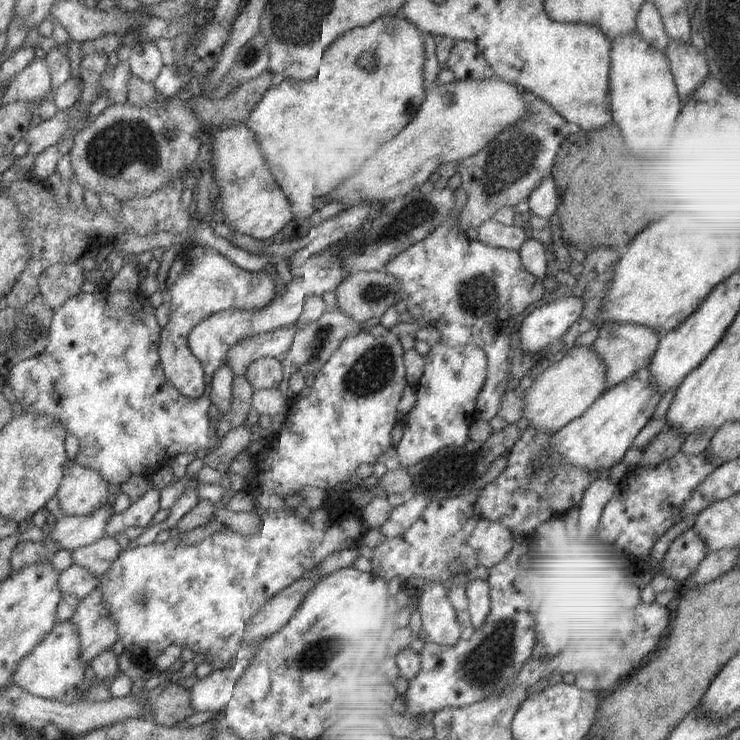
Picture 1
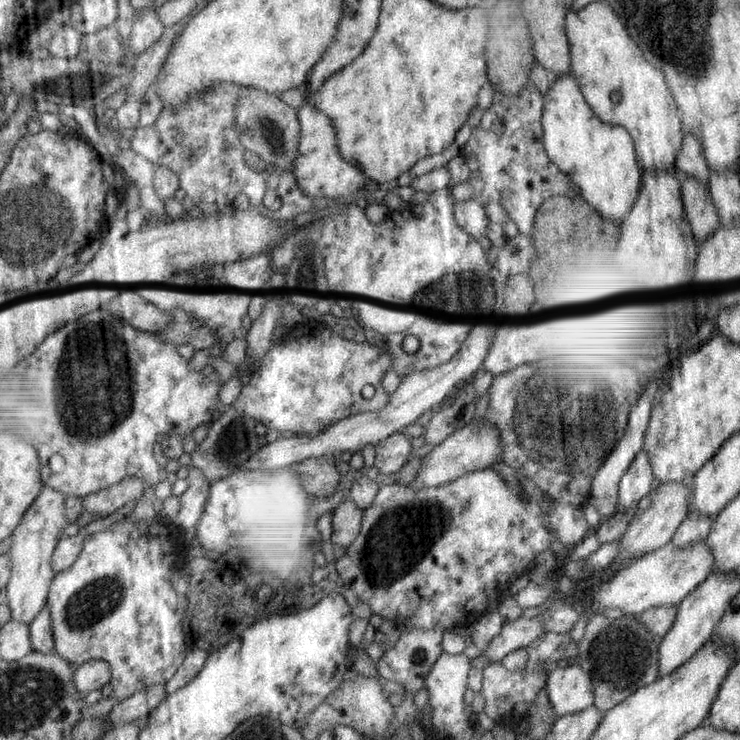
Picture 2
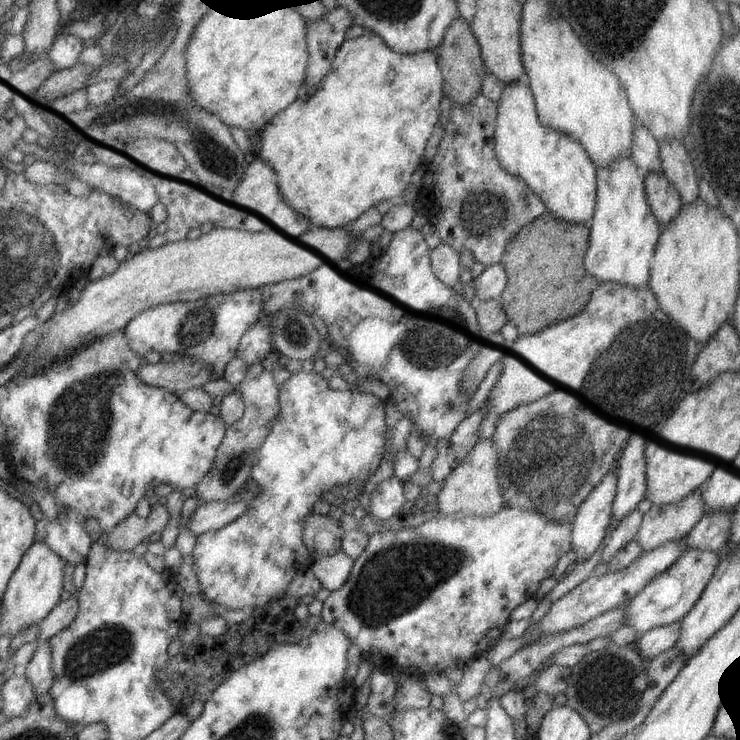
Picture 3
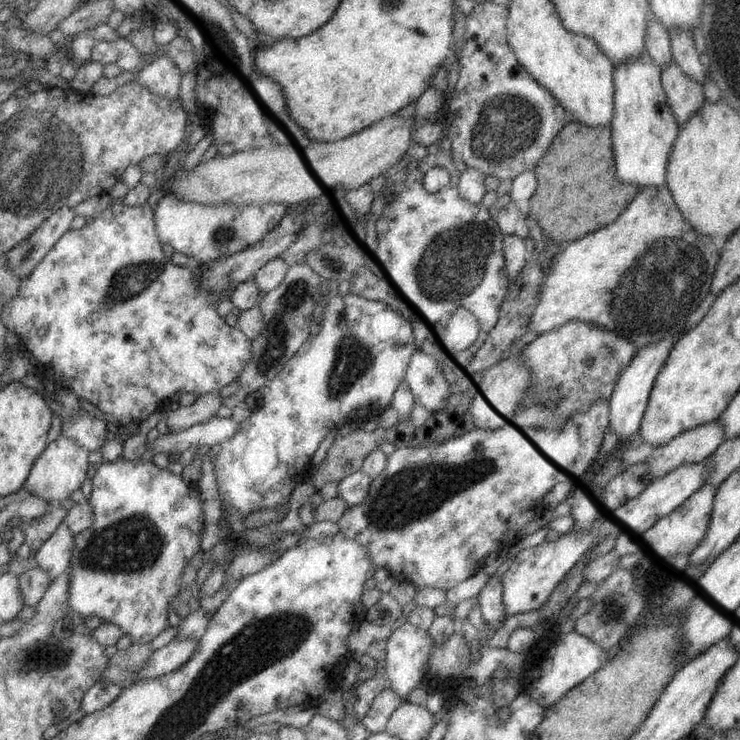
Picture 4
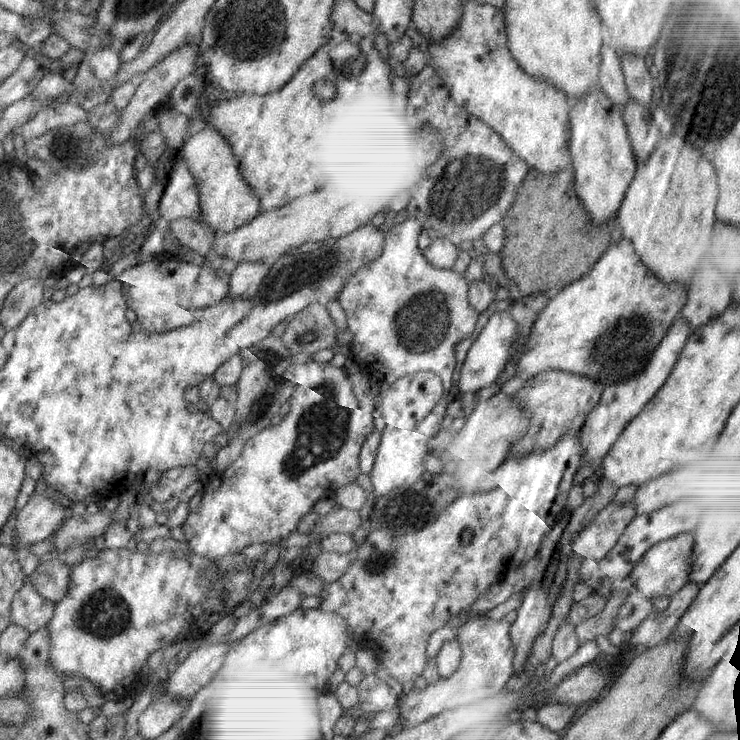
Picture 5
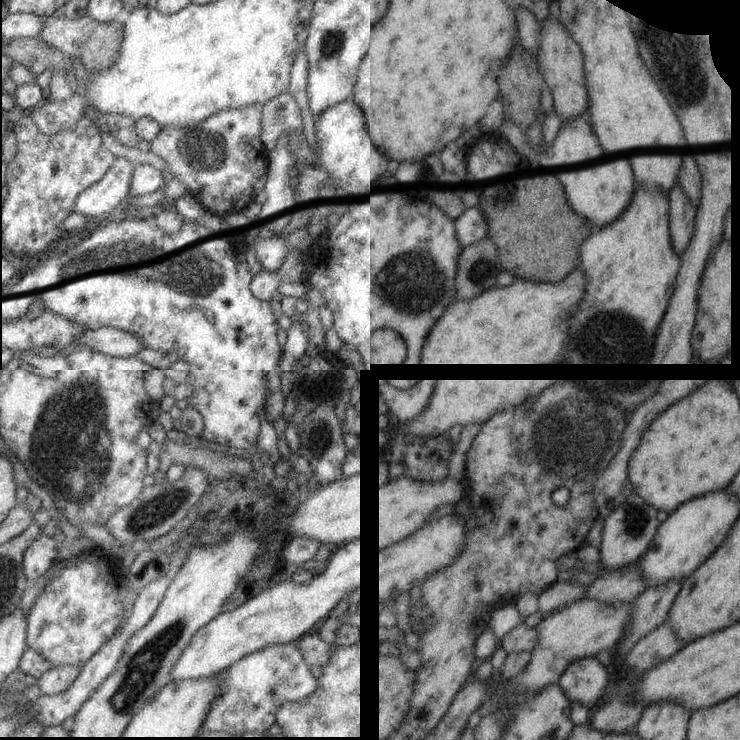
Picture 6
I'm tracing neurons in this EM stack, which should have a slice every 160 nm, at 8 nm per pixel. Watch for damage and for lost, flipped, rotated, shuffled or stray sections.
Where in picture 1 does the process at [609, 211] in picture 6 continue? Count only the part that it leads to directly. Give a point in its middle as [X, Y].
[566, 63]

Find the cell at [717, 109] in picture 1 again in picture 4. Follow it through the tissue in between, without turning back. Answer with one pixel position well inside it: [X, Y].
[711, 170]

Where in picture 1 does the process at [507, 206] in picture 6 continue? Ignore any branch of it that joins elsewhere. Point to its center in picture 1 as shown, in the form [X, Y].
[606, 194]

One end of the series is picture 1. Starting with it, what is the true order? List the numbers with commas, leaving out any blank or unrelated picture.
1, 5, 4, 3, 2, 6

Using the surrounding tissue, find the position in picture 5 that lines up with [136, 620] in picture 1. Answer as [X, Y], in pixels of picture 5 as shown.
[100, 637]

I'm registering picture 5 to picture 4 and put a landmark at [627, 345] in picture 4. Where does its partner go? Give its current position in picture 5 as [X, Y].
[588, 406]

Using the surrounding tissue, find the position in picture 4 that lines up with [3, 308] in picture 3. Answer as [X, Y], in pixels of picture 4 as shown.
[25, 211]

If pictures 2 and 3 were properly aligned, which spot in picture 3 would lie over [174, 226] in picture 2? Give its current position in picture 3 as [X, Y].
[148, 254]

